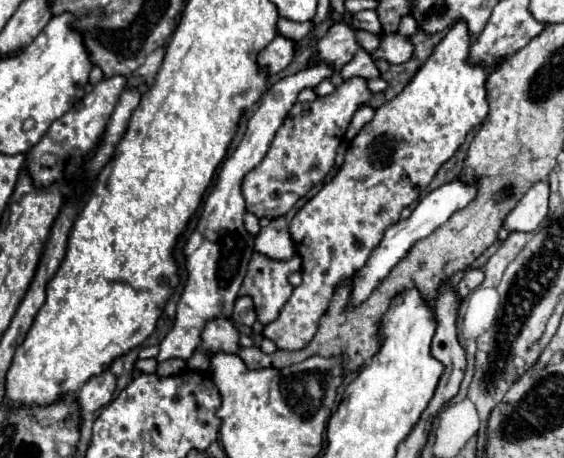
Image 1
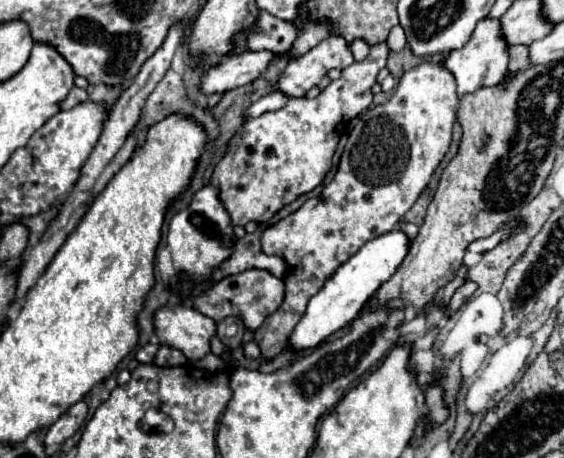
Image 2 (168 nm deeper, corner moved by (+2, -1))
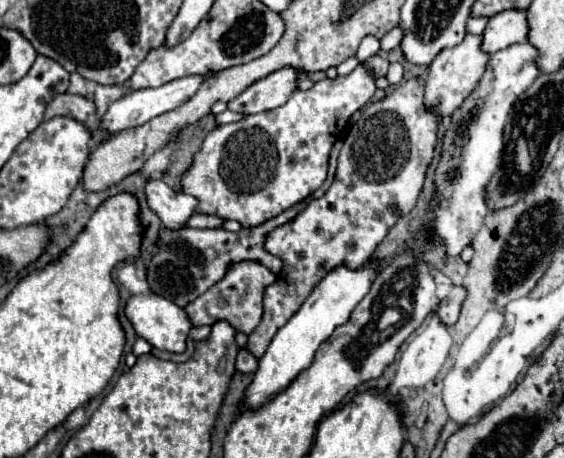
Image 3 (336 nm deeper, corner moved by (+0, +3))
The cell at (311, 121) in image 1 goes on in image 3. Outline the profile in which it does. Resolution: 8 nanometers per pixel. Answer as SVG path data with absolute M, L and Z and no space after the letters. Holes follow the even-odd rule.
M358 65L346 77L340 75L336 79L326 77L322 81L316 81L308 91L296 89L290 95L288 103L284 103L278 109L248 115L236 123L218 125L204 137L200 151L194 153L192 165L182 175L180 191L198 199L196 213L216 215L220 219L234 219L242 227L256 227L280 215L282 211L310 197L324 183L328 173L328 157L334 141L346 129L350 115L362 109L372 99L374 91L376 85L374 79L370 77L370 71L364 65Z

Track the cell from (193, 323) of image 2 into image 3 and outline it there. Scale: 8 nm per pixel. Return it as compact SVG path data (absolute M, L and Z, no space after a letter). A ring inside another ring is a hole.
M140 293L140 295L132 295L126 301L124 315L132 323L136 335L146 339L152 347L156 347L160 351L172 351L172 353L182 353L186 349L186 339L188 339L188 331L190 331L192 323L186 317L184 309L180 309L176 303L172 303L160 295L154 295L154 293Z

